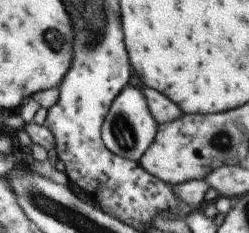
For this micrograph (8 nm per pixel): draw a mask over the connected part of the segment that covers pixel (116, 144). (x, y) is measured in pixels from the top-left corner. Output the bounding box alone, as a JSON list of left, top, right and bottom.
[101,84,159,162]

